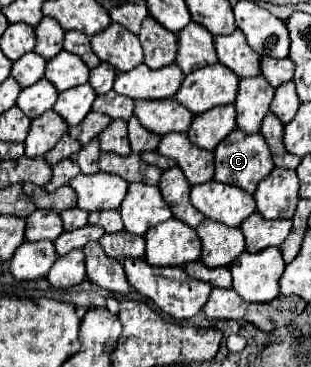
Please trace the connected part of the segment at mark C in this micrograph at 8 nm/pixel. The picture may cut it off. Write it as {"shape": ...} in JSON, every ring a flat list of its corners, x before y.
{"shape":[[241,129,231,131,215,149,215,181,237,185,247,193,255,193,257,183,273,171,273,157,267,141,261,133,243,133]]}

